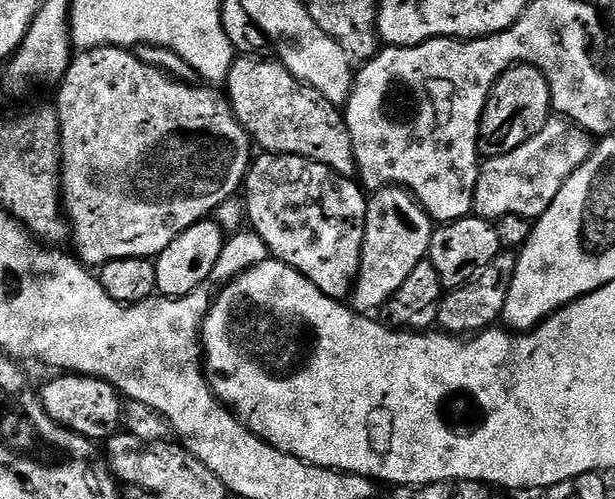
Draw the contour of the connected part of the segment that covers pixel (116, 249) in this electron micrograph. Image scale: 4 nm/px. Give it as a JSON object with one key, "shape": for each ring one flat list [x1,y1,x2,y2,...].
{"shape":[[91,48,88,50,81,50,76,53,69,61,69,69,66,70,64,76,61,77,59,81,59,87,56,89,57,100,55,100,55,107,58,114,59,122,59,134,60,139,60,149,61,149,61,171,59,173,59,200,63,205,64,215,67,217,67,228,71,233,71,240,73,236,73,244,77,247,77,252,75,251,75,256,82,265,85,266,100,266,111,262,112,260,118,260,119,258,139,258,140,260,148,260,150,258,156,258,161,255,163,250,167,250,167,246,171,246,171,242,175,242,175,238,179,233,186,232,191,226,195,226,199,221,206,219,210,214,216,210,220,204,225,204,233,195,240,193,242,191,245,175,249,173,249,166,253,163,255,159,255,145,252,140,249,139,248,132,245,131,245,127,240,124,235,118,233,113,233,107,229,105,228,95,224,91,218,90,213,86,201,86,205,88,197,88,196,83,185,83,182,80,174,79,172,76,162,72,158,68,152,68,151,65,145,65,139,60,132,51,123,48]]}

